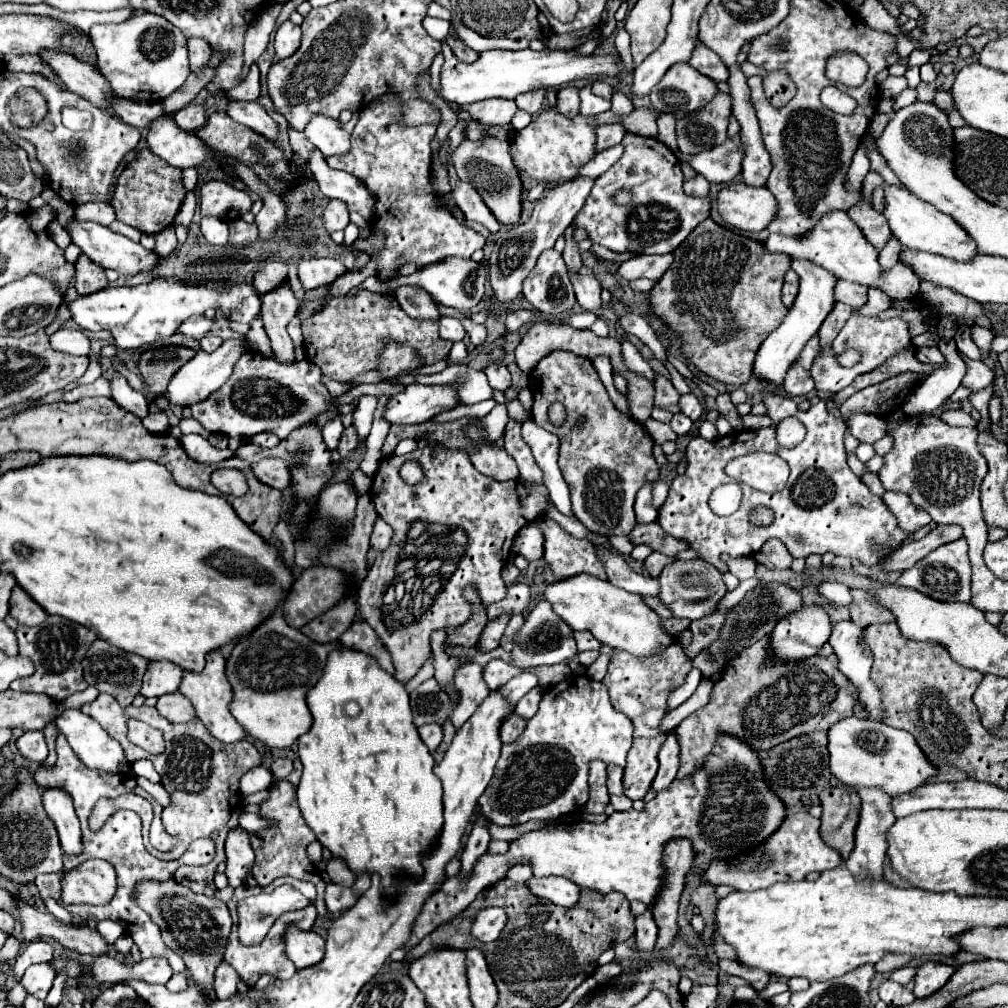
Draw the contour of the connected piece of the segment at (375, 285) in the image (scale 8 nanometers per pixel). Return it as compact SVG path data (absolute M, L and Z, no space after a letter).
M447 257L443 259L441 263L431 263L427 267L421 267L419 271L415 271L407 276L398 276L389 282L383 282L376 276L368 277L361 285L351 289L349 295L356 295L363 289L388 293L393 291L402 285L417 285L421 289L425 289L437 303L445 305L445 307L455 307L459 311L465 311L465 309L471 309L475 307L483 293L485 293L485 279L487 279L487 271L485 271L485 265L483 263L477 263L473 259L461 259L461 257Z

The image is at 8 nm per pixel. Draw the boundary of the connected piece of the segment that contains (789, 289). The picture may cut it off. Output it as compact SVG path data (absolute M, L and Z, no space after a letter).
M789 269L787 275L785 275L785 285L783 285L783 303L787 307L793 305L797 291L799 291L799 275L795 275L795 271Z

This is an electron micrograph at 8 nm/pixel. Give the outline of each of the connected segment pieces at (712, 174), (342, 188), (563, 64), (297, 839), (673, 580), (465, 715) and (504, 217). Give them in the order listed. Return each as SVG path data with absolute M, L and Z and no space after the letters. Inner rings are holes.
M737 135L727 139L721 147L713 147L699 155L687 155L675 151L681 163L691 165L699 175L703 175L709 183L731 183L735 175L741 171L743 151L737 143Z
M321 151L311 153L309 167L319 183L321 193L329 199L345 201L349 207L351 223L357 225L359 229L367 229L371 225L373 207L375 207L375 197L371 195L371 191L353 175L345 171L329 169Z
M443 43L443 71L439 75L439 97L445 101L455 101L459 105L467 105L479 99L515 99L519 93L531 91L531 89L559 89L569 85L575 79L603 79L617 75L623 67L619 61L611 55L577 55L575 51L503 51L503 49L491 49L479 53L479 59L475 63L463 63L455 57L455 53L449 49L449 45Z
M295 759L295 769L293 773L283 779L283 781L277 781L273 783L271 787L271 797L267 801L261 803L263 807L263 815L265 811L269 811L265 817L269 819L275 819L275 823L279 825L277 831L263 831L263 833L255 833L251 835L251 847L255 851L255 865L251 869L253 877L257 879L257 883L261 887L269 885L273 879L279 877L279 873L283 875L289 875L289 877L295 877L295 879L301 879L301 881L311 881L315 887L317 887L317 901L323 899L323 891L325 891L325 881L319 877L317 873L317 867L309 861L307 857L307 845L311 841L315 841L315 835L313 831L305 823L301 811L299 811L299 805L297 805L297 797L295 797L295 789L293 785L299 783L299 777L301 777L301 761ZM281 807L281 809L279 809ZM275 815L275 817L273 817ZM279 815L279 817L277 817Z
M703 559L673 561L671 565L667 565L661 571L657 581L659 581L659 595L657 595L659 601L677 619L701 619L701 617L713 613L717 603L727 593L727 587L723 583L723 575L713 565L705 563Z
M465 663L455 671L455 687L461 693L459 705L451 713L451 723L455 729L459 729L483 703L483 699L489 695L489 689L481 677L483 669L477 663Z
M465 137L461 141L461 145L453 151L451 163L457 171L457 177L461 181L471 183L477 189L477 193L483 197L485 205L499 219L499 223L513 225L513 223L519 221L519 213L521 213L521 179L519 179L517 171L513 171L507 141L499 141L497 137L483 137L479 141L469 141Z

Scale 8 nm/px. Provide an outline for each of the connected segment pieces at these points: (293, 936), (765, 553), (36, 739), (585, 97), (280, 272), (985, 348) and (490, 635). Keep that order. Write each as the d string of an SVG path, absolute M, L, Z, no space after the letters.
M287 925L283 941L287 957L295 963L297 969L319 963L321 955L325 955L325 941L315 931L305 931L297 925Z
M767 539L761 547L761 553L755 553L757 561L769 569L789 569L791 567L791 553L779 539Z
M33 731L33 733L23 733L21 737L17 737L15 741L19 753L27 759L27 761L37 761L37 763L43 763L49 755L49 749L47 749L47 743L45 743L45 735L43 731Z
M587 83L581 89L581 113L583 115L593 115L593 113L603 113L609 111L611 103L605 97L599 97L591 91L591 83Z
M269 261L255 273L253 287L255 291L265 293L277 287L277 283L283 283L285 279L287 279L287 265L281 261Z
M974 325L971 328L971 336L974 343L979 347L981 359L984 360L989 355L991 341L994 338L992 330Z
M497 619L497 623L489 623L481 633L481 647L479 649L489 651L489 649L499 647L499 641L501 641L501 635L503 635L507 623L509 623L509 619Z

